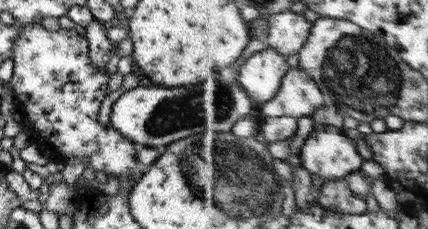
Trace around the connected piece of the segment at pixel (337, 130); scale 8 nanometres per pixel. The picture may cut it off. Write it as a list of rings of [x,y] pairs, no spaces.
[[[334,125],[316,126],[301,155],[305,167],[325,182],[347,178],[363,169],[366,161],[357,143],[345,135],[345,128]]]

